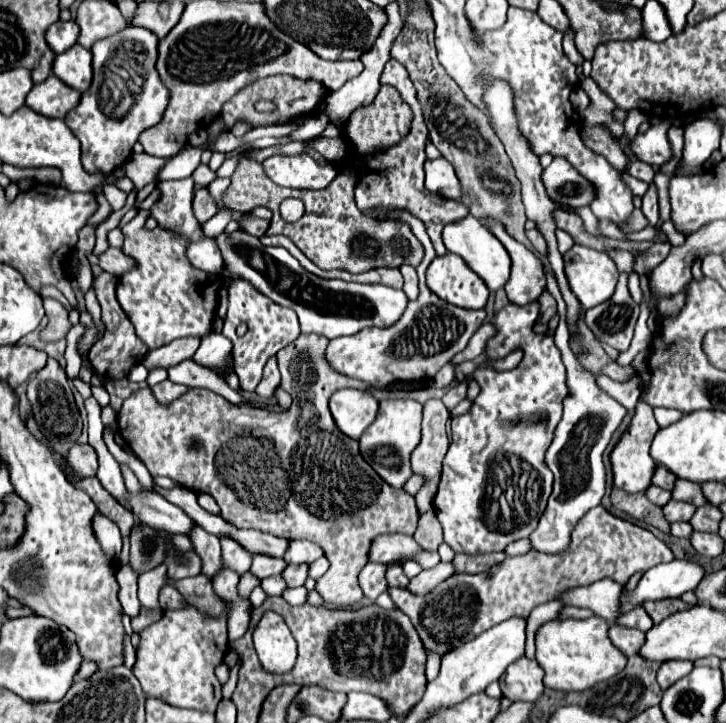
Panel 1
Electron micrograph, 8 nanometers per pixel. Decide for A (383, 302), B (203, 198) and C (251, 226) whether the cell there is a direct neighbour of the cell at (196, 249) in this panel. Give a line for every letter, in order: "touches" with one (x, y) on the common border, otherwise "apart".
A: touches (219, 250)
B: apart
C: apart

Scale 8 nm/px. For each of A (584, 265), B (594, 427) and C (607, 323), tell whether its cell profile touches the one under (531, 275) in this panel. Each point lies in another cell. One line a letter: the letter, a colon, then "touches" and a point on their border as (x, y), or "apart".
A: apart
B: touches (546, 280)
C: apart

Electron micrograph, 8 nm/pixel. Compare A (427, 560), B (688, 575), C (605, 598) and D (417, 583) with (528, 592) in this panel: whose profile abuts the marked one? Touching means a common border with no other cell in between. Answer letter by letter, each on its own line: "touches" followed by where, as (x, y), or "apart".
A: apart
B: touches (659, 563)
C: touches (591, 583)
D: touches (431, 589)

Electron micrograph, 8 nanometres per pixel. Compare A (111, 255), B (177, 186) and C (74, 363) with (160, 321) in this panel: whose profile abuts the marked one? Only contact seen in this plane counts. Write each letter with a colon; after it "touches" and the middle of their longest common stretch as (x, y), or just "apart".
A: touches (131, 258)
B: touches (174, 233)
C: apart

